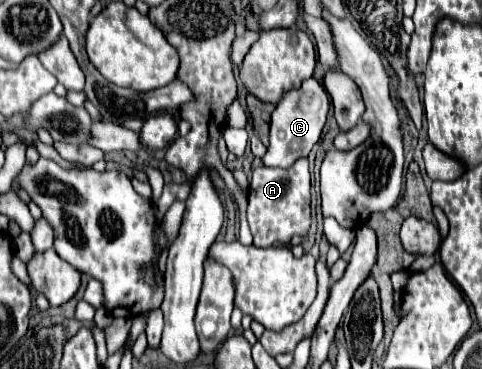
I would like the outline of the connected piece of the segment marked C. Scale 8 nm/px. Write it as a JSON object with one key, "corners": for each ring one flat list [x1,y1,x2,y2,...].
{"corners":[[306,79,300,89,286,91,282,99,278,101,276,109,272,111,270,119,270,145,266,155,262,157,262,163,266,167,290,167,296,159,308,157,310,149,318,143,320,133,326,123,326,115,330,109,328,93,324,91,322,83,312,79]]}

